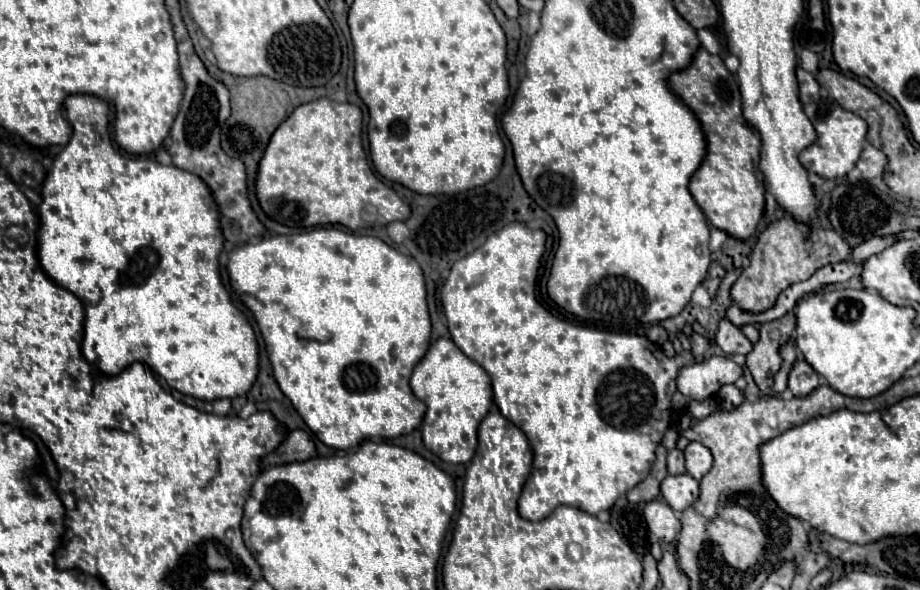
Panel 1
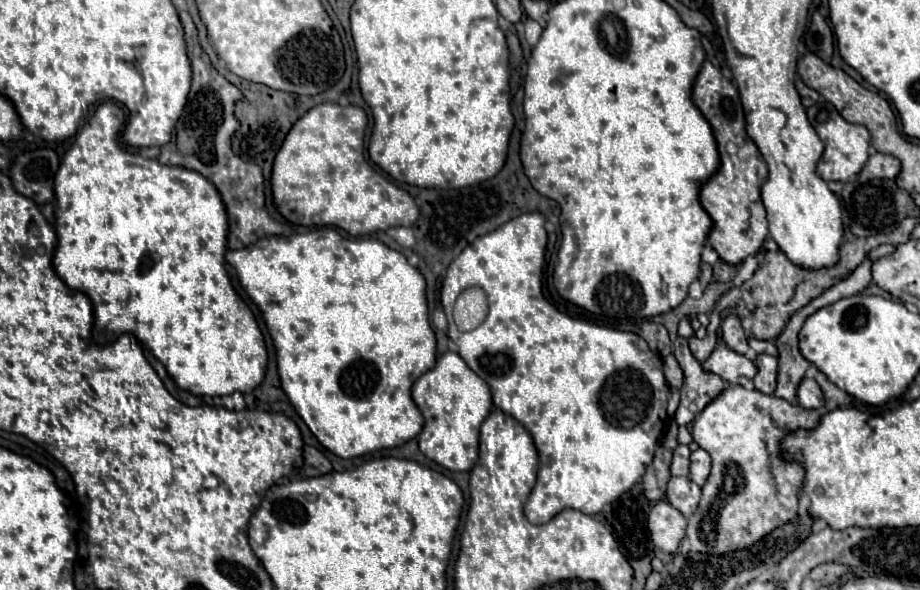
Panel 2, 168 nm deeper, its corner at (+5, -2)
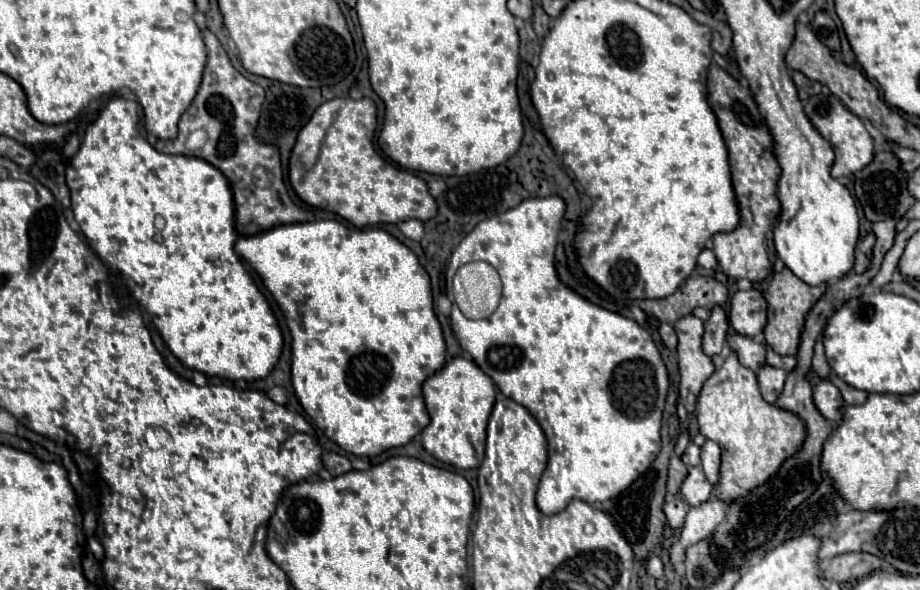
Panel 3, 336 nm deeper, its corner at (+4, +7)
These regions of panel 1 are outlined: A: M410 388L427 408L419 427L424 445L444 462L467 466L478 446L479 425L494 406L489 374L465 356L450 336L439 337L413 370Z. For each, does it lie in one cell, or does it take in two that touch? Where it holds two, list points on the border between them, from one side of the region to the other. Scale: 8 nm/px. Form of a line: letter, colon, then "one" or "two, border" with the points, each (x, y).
A: one

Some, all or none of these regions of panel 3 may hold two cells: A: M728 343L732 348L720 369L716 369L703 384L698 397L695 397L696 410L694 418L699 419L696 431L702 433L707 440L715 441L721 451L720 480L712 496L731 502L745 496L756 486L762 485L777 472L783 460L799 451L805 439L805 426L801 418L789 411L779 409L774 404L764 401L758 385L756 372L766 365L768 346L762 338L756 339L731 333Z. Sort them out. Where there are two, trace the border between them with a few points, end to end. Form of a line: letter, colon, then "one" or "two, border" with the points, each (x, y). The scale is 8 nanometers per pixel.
A: two, border (732, 352), (736, 354), (737, 359), (743, 365), (755, 372)

